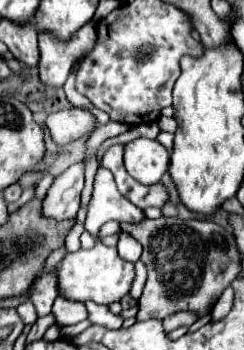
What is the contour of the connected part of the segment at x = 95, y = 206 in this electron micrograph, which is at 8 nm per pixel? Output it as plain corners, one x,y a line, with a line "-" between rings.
99,168
95,174
95,188
89,202
85,230
98,241
100,228
107,220
139,224
145,220
145,214
119,194
113,174
105,168

